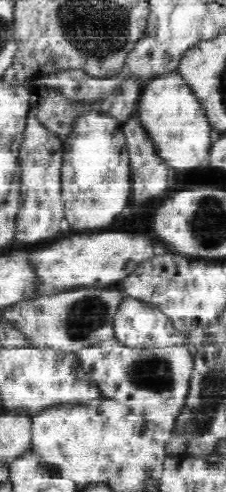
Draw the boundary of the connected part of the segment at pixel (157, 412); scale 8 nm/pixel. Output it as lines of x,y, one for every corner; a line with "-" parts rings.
117,339
89,345
78,351
83,369
91,376
101,395
125,401
135,413
141,413
147,421
153,421
165,434
176,429
179,416
182,415
188,402
191,376
194,370
192,349
187,345
171,345
162,348
139,348
121,343

